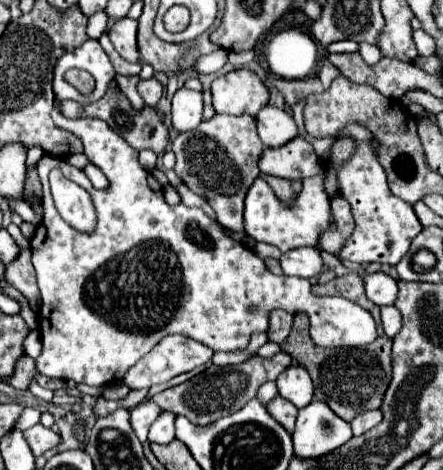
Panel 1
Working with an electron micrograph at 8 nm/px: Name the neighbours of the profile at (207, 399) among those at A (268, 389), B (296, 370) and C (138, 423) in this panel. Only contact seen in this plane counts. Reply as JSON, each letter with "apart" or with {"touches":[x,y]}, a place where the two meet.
{"A":{"touches":[262,384]},"B":{"touches":[282,371]},"C":{"touches":[156,404]}}

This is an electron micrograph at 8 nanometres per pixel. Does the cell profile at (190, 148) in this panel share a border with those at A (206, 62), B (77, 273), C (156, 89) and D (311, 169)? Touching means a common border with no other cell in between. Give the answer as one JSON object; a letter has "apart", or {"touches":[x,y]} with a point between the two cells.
{"A":"apart","B":{"touches":[220,224]},"C":"apart","D":{"touches":[259,159]}}

